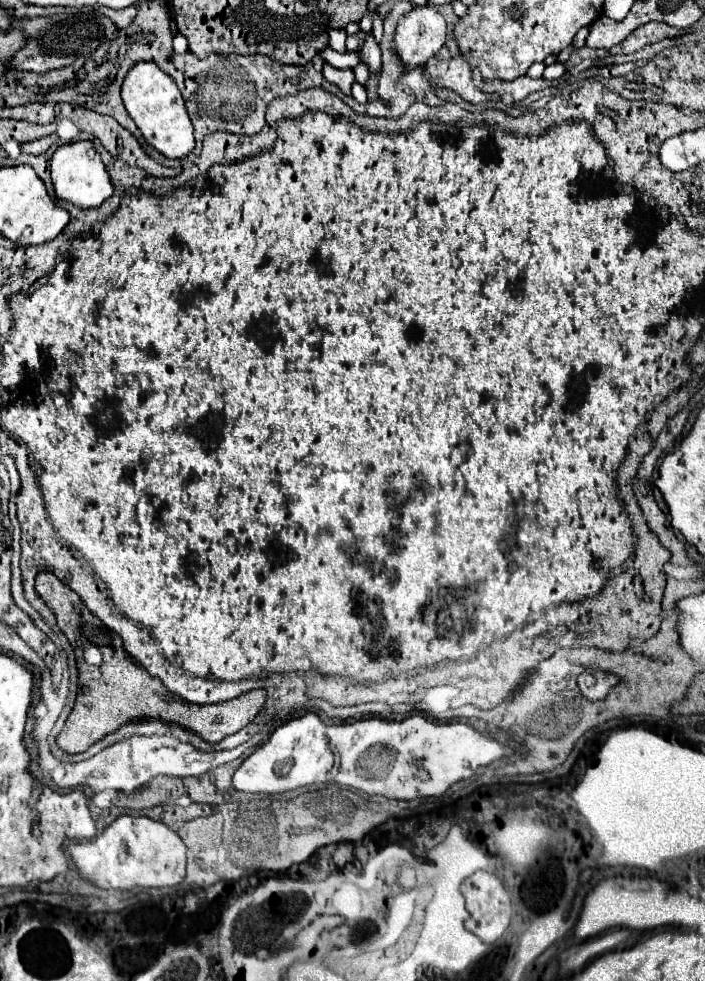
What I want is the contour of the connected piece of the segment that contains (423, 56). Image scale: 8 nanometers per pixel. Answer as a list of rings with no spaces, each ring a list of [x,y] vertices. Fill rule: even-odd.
[[[419,6],[397,20],[393,46],[405,68],[417,68],[445,44],[447,24],[433,6]]]

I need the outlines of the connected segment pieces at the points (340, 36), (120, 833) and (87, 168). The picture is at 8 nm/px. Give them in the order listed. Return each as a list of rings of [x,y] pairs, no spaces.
[[[329,30],[329,48],[337,50],[337,52],[345,52],[345,30]]]
[[[119,816],[99,836],[69,846],[79,872],[99,888],[131,890],[149,886],[175,886],[185,878],[187,848],[163,822],[145,816]]]
[[[91,140],[59,146],[51,156],[51,178],[57,198],[73,202],[79,208],[97,208],[113,194],[113,184],[107,174],[107,168]]]

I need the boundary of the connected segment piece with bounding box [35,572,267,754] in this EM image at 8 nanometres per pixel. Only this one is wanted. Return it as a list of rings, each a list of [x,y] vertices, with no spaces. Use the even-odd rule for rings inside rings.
[[[39,572],[35,588],[41,594],[41,598],[57,614],[59,628],[69,638],[69,642],[77,654],[77,666],[79,666],[79,690],[77,692],[79,694],[77,694],[73,712],[69,714],[61,734],[57,736],[57,744],[65,752],[69,752],[69,754],[83,752],[91,744],[101,740],[103,736],[115,732],[121,724],[145,720],[145,718],[173,722],[173,724],[185,726],[191,732],[201,734],[201,738],[205,742],[219,742],[225,736],[235,734],[241,728],[245,728],[261,712],[261,708],[267,700],[267,692],[261,688],[245,692],[239,698],[233,698],[233,700],[227,700],[221,704],[205,704],[205,708],[197,708],[197,704],[191,704],[191,702],[183,700],[181,696],[169,692],[159,678],[153,678],[143,666],[139,666],[125,652],[121,636],[113,630],[109,630],[97,616],[93,616],[93,612],[87,610],[83,600],[73,590],[69,590],[69,586],[63,584],[57,576],[53,576],[51,572]],[[87,646],[99,648],[99,652],[103,654],[101,666],[89,666],[83,660],[83,650]]]

